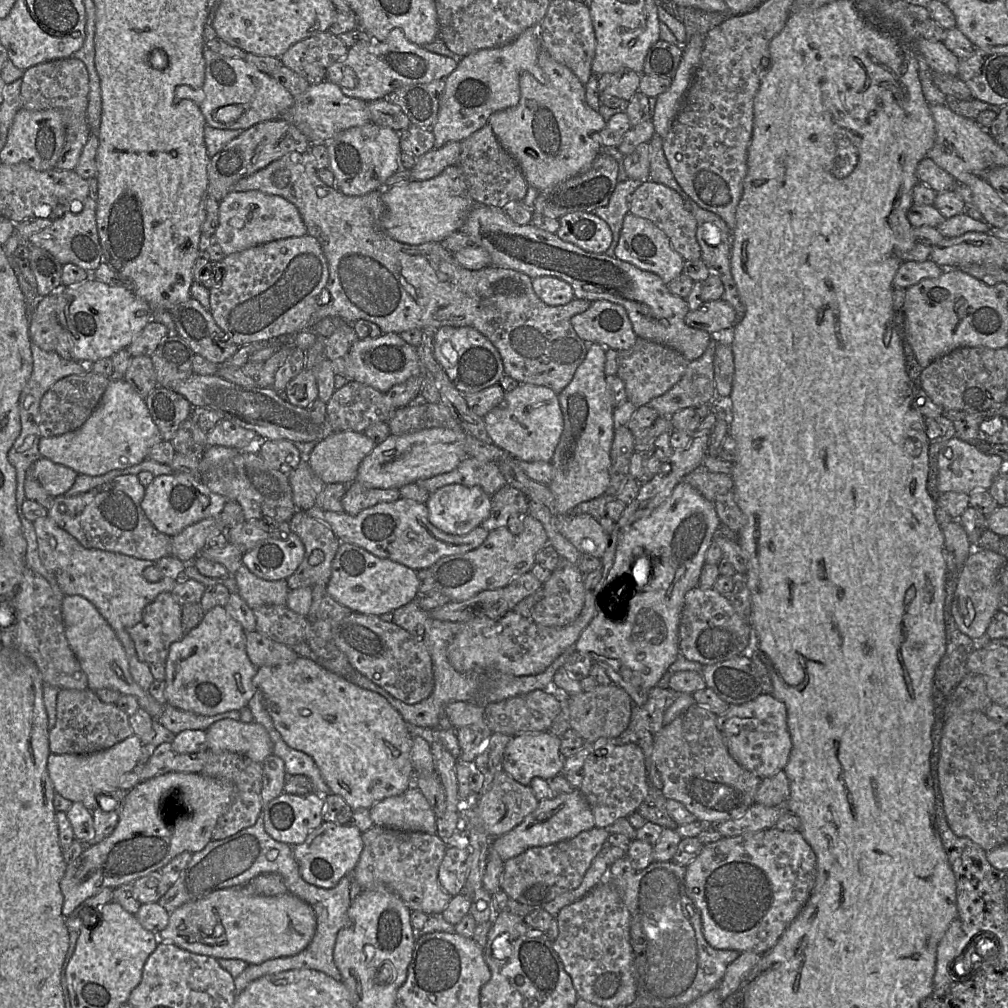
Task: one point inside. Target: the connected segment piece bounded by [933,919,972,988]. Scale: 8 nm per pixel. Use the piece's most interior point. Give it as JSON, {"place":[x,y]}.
{"place":[951,947]}

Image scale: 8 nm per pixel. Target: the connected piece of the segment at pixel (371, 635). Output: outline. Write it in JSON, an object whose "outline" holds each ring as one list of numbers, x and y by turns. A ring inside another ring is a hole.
{"outline":[[351,613,347,617,345,617,342,621,340,621,334,628,333,628,333,638,336,646,347,656,351,665,361,674,366,676,369,680,371,680,376,685,385,689,389,694,391,694,396,699,399,699,406,704,416,704,421,702,422,700,428,698,434,690,434,671,433,671,433,664,431,660,431,656,427,651,426,647,422,642,412,636,409,632,405,629,401,628,400,626,394,624,393,622,384,622,378,616,375,615,367,615,367,614,360,614,360,613]]}

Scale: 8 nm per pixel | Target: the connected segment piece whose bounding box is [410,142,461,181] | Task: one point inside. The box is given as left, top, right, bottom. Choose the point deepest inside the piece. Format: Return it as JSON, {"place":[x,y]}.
{"place":[431,164]}

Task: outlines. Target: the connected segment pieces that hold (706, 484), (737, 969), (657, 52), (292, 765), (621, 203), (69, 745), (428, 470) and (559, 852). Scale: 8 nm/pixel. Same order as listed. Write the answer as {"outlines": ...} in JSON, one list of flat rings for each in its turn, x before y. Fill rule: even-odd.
{"outlines":[[[702,465,686,474,682,480,713,503,718,496,728,493,733,488,733,480,730,475,710,472]],[[742,952,740,956,728,966,724,977,716,988,718,989,721,1002,739,989,740,984,744,983,751,970,757,965,761,958,762,954]],[[658,40,648,51,643,73,673,78,682,58,682,46]],[[273,728,267,731,273,743,273,753,279,756,285,763,287,777,305,775,312,780,317,793,322,796,329,795,331,790,323,779,313,758,305,752,291,748,283,740,280,733,274,731]],[[629,178,625,181,618,182,608,204,593,211,596,216,608,224,612,232,611,244,605,252,608,256,615,257,614,250,619,240,623,219,629,213,631,196,642,183,641,181]],[[60,689,56,700,56,723,49,731,49,750,53,754,92,754,108,749,133,735,129,716,115,703,105,703,95,691]],[[423,428,402,435,390,435,362,460,357,481,368,488,400,489,410,483,450,472,466,457,457,434,448,428]],[[594,827,557,843,531,847,503,863,501,889,509,899,521,904,539,906,556,896,576,889,582,882,594,857,607,845,609,833]]]}

